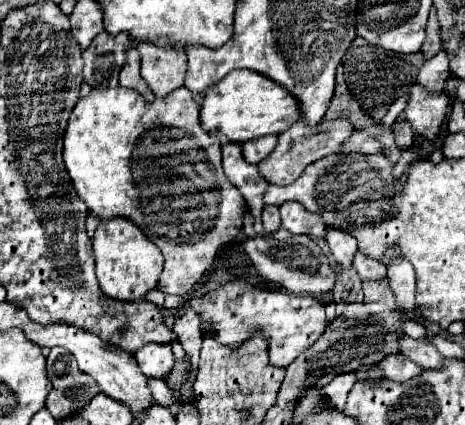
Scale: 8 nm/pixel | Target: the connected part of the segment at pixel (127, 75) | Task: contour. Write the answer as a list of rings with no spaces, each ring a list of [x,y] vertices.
[[[135,47],[129,49],[129,53],[127,53],[127,61],[125,61],[123,69],[121,69],[119,83],[121,83],[123,87],[131,87],[131,89],[139,91],[139,93],[143,95],[143,99],[149,99],[149,101],[155,99],[155,95],[151,93],[151,89],[147,87],[147,83],[145,83],[143,77],[139,75],[139,53],[137,53]]]

